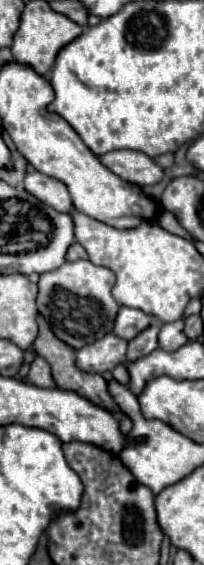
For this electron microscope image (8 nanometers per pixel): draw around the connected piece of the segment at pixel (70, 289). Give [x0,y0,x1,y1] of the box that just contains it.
[37,260,119,350]

